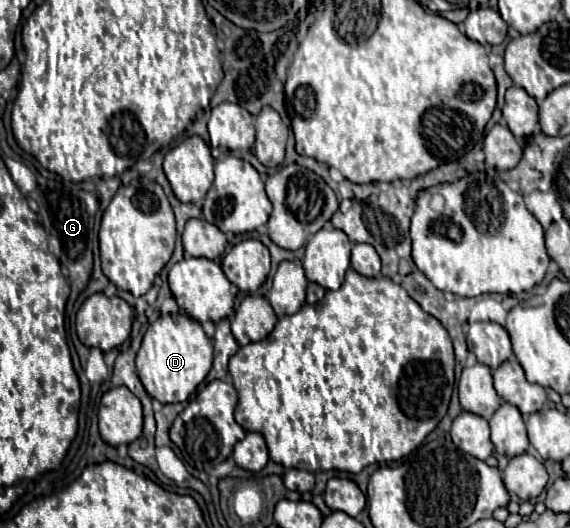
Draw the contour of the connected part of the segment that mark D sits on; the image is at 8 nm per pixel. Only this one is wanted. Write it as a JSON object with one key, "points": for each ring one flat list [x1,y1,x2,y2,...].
{"points":[[187,315,159,317,149,325,137,353,137,375,145,391,161,403,183,403,207,377,213,365,213,345,201,325]]}

